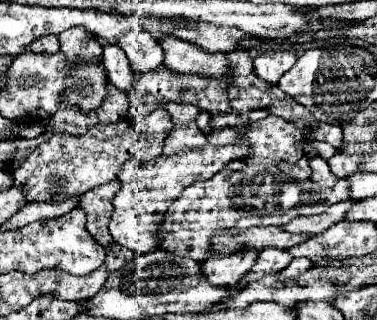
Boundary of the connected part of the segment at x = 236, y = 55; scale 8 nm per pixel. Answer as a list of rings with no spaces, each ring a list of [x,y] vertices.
[[[237,48],[231,54],[227,54],[229,62],[229,74],[227,78],[203,78],[201,74],[175,74],[173,70],[167,70],[165,66],[159,66],[159,70],[151,70],[151,74],[137,74],[137,82],[133,90],[127,92],[129,98],[129,117],[141,118],[151,114],[155,108],[159,108],[163,102],[183,102],[193,104],[201,110],[207,110],[209,114],[221,114],[221,112],[235,112],[235,114],[247,114],[249,110],[265,108],[275,100],[291,100],[287,98],[279,86],[271,86],[269,82],[263,82],[255,74],[253,58],[249,50]]]

